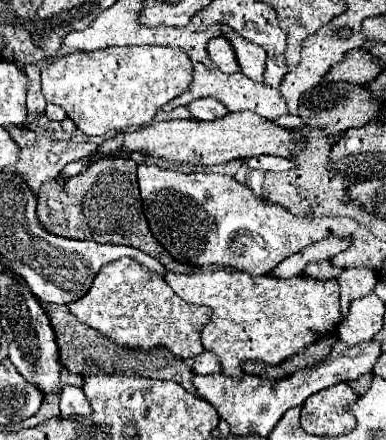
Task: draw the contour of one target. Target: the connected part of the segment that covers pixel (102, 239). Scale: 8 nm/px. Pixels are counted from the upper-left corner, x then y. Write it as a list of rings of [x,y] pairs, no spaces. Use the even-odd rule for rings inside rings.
[[[107,158],[91,164],[81,174],[67,178],[65,182],[49,180],[37,194],[37,220],[41,228],[63,238],[95,240],[99,244],[125,244],[139,248],[155,256],[167,270],[181,274],[199,274],[205,268],[191,268],[177,262],[157,240],[147,226],[147,218],[141,208],[137,186],[137,164],[131,158]]]

